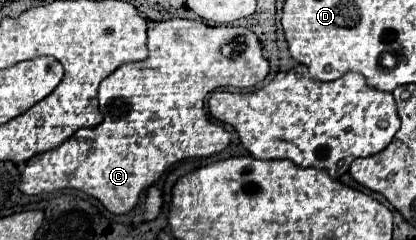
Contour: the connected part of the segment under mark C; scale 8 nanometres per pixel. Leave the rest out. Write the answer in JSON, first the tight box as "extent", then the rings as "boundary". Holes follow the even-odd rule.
{"extent":[20,18,268,214],"boundary":[[[172,18],[156,22],[148,28],[148,50],[150,56],[146,60],[124,64],[100,82],[98,102],[104,116],[102,124],[92,130],[78,130],[58,148],[36,154],[26,162],[20,192],[42,194],[62,188],[76,188],[98,198],[112,214],[126,214],[136,206],[138,196],[148,190],[168,166],[186,158],[206,158],[222,152],[228,146],[230,134],[222,126],[210,122],[204,102],[208,92],[218,88],[252,88],[266,78],[268,60],[262,54],[256,34],[240,26],[212,28],[198,20]],[[232,42],[234,54],[224,54],[224,48]]]}

